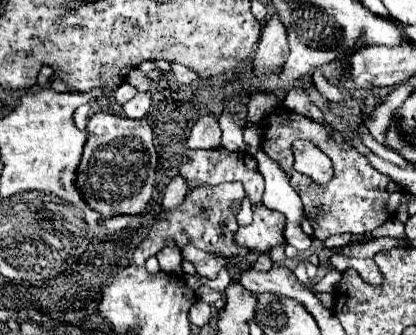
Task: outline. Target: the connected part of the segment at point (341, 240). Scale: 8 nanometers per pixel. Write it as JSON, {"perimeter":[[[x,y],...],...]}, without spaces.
{"perimeter":[[[336,234],[336,236],[330,236],[330,238],[326,238],[326,242],[324,242],[324,246],[328,248],[328,250],[336,250],[336,248],[342,248],[342,246],[346,246],[346,244],[350,244],[350,234]]]}

